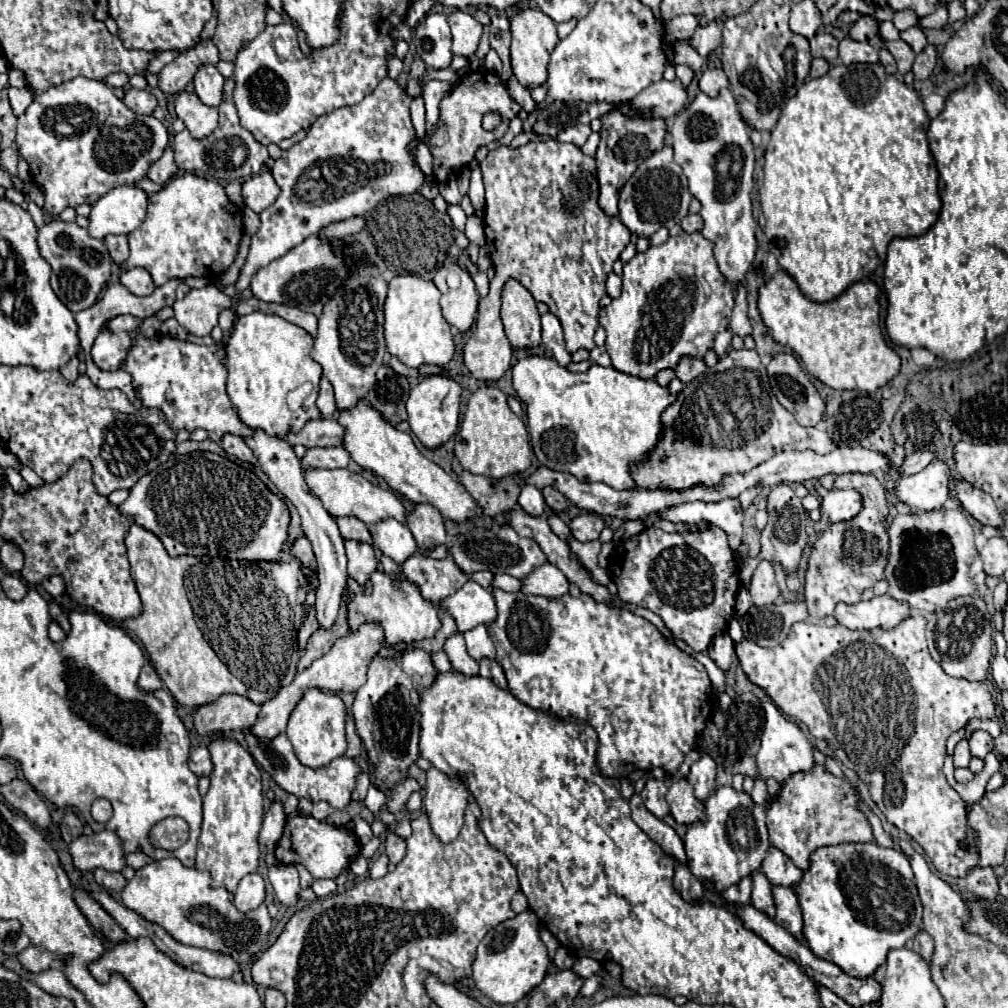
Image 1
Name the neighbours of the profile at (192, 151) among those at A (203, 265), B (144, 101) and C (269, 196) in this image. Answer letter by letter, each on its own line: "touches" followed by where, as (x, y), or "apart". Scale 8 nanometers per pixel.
A: touches (203, 175)
B: apart
C: touches (253, 175)

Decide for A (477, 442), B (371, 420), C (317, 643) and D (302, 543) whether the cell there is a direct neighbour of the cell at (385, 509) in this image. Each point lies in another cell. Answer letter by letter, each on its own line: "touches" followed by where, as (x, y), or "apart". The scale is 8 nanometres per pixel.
A: apart
B: touches (397, 493)
C: apart
D: apart

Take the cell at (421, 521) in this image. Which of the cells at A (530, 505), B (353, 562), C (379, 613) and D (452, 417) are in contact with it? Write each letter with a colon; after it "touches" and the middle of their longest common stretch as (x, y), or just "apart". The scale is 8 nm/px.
A: apart
B: apart
C: apart
D: apart

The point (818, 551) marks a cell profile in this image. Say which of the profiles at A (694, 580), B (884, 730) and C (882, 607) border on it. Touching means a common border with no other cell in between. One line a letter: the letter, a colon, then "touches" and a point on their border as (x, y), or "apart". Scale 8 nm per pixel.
A: apart
B: touches (815, 621)
C: touches (845, 603)

